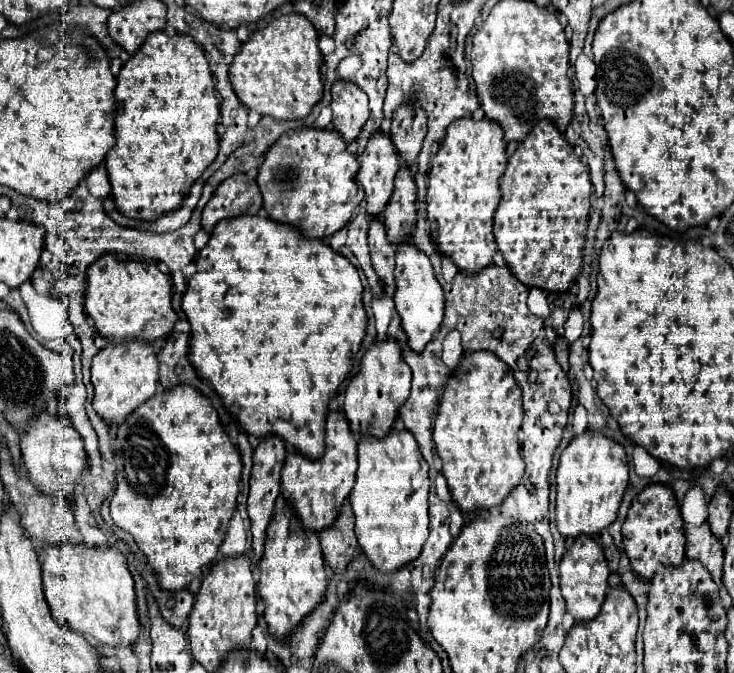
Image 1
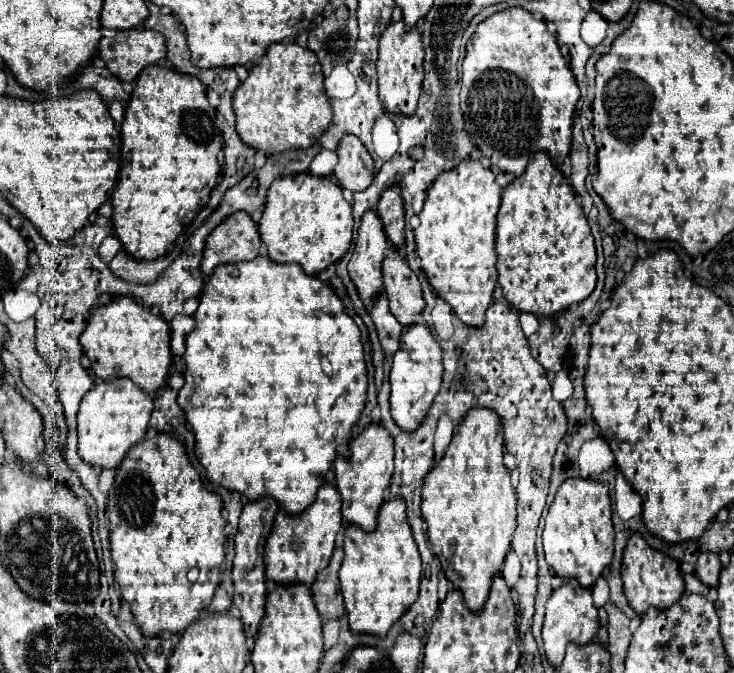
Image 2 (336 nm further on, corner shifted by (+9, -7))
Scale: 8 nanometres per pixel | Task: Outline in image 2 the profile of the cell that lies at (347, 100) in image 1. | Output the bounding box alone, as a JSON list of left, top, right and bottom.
[334,136,374,192]

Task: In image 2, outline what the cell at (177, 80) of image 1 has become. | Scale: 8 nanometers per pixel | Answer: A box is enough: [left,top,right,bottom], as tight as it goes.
[112,64,222,260]

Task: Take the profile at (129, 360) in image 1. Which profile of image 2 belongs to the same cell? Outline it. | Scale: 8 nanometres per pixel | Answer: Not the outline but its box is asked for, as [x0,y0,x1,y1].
[78,380,152,470]

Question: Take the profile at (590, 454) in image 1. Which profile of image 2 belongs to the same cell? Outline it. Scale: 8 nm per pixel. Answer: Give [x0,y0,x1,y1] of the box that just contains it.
[544,478,614,588]

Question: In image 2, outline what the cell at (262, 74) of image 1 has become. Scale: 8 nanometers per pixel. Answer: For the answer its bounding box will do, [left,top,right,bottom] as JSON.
[234,42,332,154]

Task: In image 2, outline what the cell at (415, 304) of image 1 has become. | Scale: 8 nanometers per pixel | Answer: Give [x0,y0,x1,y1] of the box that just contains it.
[390,324,442,432]

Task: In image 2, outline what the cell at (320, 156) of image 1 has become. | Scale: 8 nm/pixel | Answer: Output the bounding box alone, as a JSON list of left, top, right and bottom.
[258,174,352,276]

